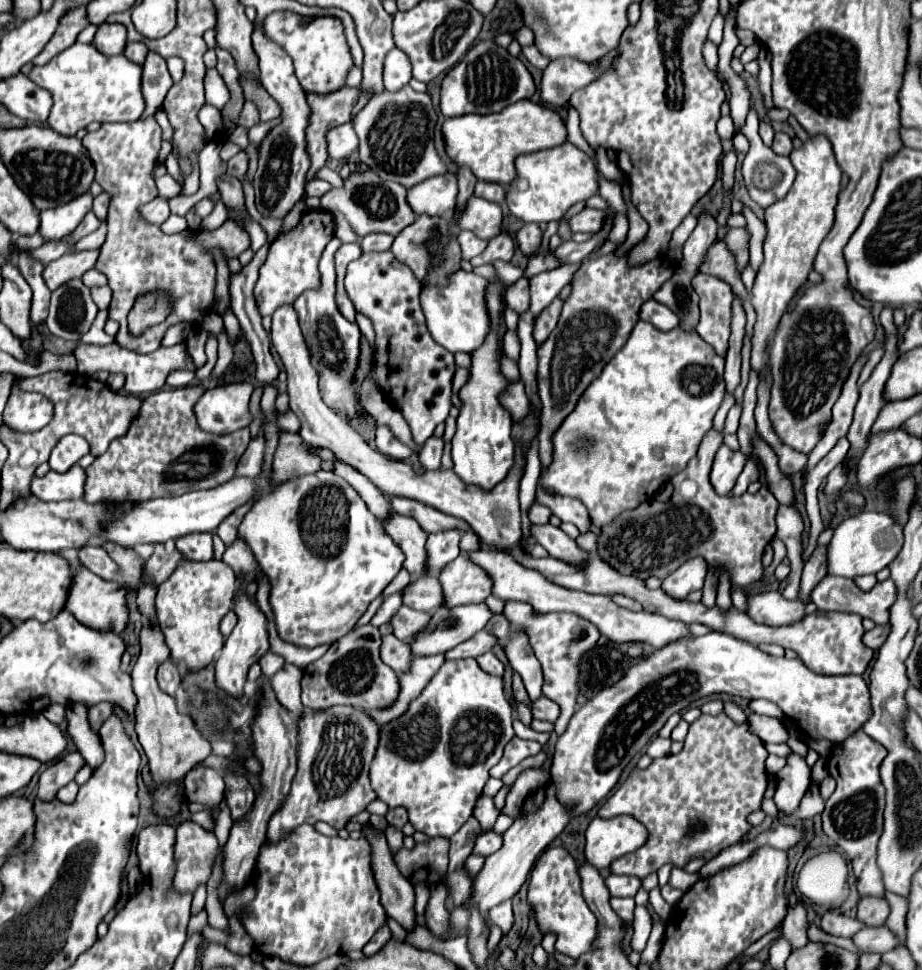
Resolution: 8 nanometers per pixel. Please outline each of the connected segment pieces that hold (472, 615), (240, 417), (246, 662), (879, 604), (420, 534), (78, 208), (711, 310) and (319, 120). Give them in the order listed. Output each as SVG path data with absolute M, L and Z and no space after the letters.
M483 602L461 608L437 608L431 616L429 628L415 638L411 650L415 656L447 652L483 630L489 618L491 610Z
M231 382L207 390L195 404L195 416L205 432L223 436L237 432L251 424L249 396L253 392L251 382Z
M239 580L239 592L235 596L233 610L237 612L239 622L237 622L235 630L231 632L231 636L225 640L225 646L219 652L219 658L215 662L215 684L227 696L239 700L245 694L243 686L247 680L249 666L255 664L269 650L269 636L267 636L267 620L265 620L263 612L249 600L249 596L245 596L245 584L241 580Z
M825 576L821 580L821 584L817 584L817 588L813 590L811 600L815 602L817 610L823 610L823 612L851 612L851 614L859 614L863 618L871 618L875 624L887 624L889 610L891 610L893 602L897 600L897 586L891 578L887 578L883 582L877 582L869 592L859 592L855 582L851 582L851 580Z
M393 512L393 520L389 524L383 524L385 532L391 534L395 544L405 554L405 570L409 574L425 574L427 572L427 534L421 530L421 526L415 520L409 520L407 516L397 516Z
M85 192L67 204L43 210L39 234L45 238L61 238L69 234L83 220L83 216L91 210L91 202L93 202L93 196Z
M699 273L692 280L693 289L701 298L701 320L697 334L713 344L719 356L727 354L729 320L731 320L731 286L714 276Z
M339 88L339 92L331 94L315 94L305 92L309 104L309 124L305 128L307 138L307 154L311 166L305 174L305 182L315 180L317 172L325 166L327 152L325 152L325 132L335 128L337 124L345 124L351 120L351 108L357 102L355 88Z

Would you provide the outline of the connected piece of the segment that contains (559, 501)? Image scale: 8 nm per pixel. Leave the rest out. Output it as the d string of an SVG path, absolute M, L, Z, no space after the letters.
M537 484L537 502L547 506L551 510L551 514L555 514L561 522L575 524L579 528L579 532L589 530L589 512L577 498L551 494L541 484Z

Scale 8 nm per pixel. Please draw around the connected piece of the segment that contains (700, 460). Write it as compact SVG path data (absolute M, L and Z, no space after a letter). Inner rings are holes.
M709 430L697 450L697 456L683 472L673 478L673 496L665 502L651 500L639 504L635 510L625 510L607 526L601 528L597 538L597 556L619 574L631 574L641 580L655 576L665 580L689 556L703 556L709 564L719 562L721 570L731 568L733 584L747 586L763 576L763 548L775 536L775 514L779 502L763 486L757 494L743 494L739 498L717 496L709 484L709 468L713 456L721 446L723 436ZM685 484L693 484L693 492L685 492Z

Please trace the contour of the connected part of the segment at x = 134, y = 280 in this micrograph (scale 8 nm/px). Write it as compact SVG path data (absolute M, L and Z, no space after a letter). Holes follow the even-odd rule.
M153 116L145 118L145 120L135 120L135 122L115 122L115 124L101 124L101 128L97 132L89 132L83 140L81 140L89 152L89 158L93 160L95 166L95 182L101 184L101 188L109 188L109 192L113 192L113 200L109 204L109 214L107 214L107 240L101 246L101 256L95 264L97 270L101 270L107 280L109 280L109 288L113 290L113 300L109 304L109 318L119 322L119 332L117 332L117 342L133 352L141 352L141 354L149 354L153 350L157 350L161 346L161 338L165 334L165 330L173 324L179 322L189 322L191 326L201 326L207 310L211 310L213 304L213 288L215 288L215 258L211 254L213 248L219 248L221 254L225 256L225 260L237 258L243 250L249 248L249 234L245 230L241 230L233 220L225 220L217 230L211 232L189 232L187 230L179 232L179 234L165 234L161 232L159 226L149 224L143 220L143 216L139 214L139 208L143 204L147 204L149 200L157 198L157 186L153 182L153 168L157 164L157 154L161 150L161 128L155 122ZM155 292L165 292L167 296L173 298L173 306L171 306L171 314L165 318L165 322L155 324L151 328L147 328L141 336L133 336L129 332L127 326L127 314L133 308L135 300L139 296L147 296L147 294L155 294Z

